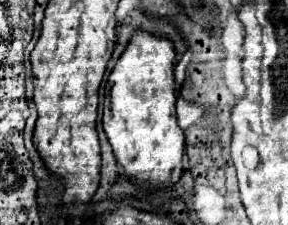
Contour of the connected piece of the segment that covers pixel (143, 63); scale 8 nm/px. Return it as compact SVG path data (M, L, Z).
M137 28L117 60L115 68L109 74L109 106L103 106L103 130L109 138L109 144L113 146L117 162L123 166L123 172L129 174L135 182L151 184L151 186L173 186L181 172L181 158L185 148L185 136L183 130L177 124L177 112L175 112L175 44L169 38L155 36L151 32L145 32Z

